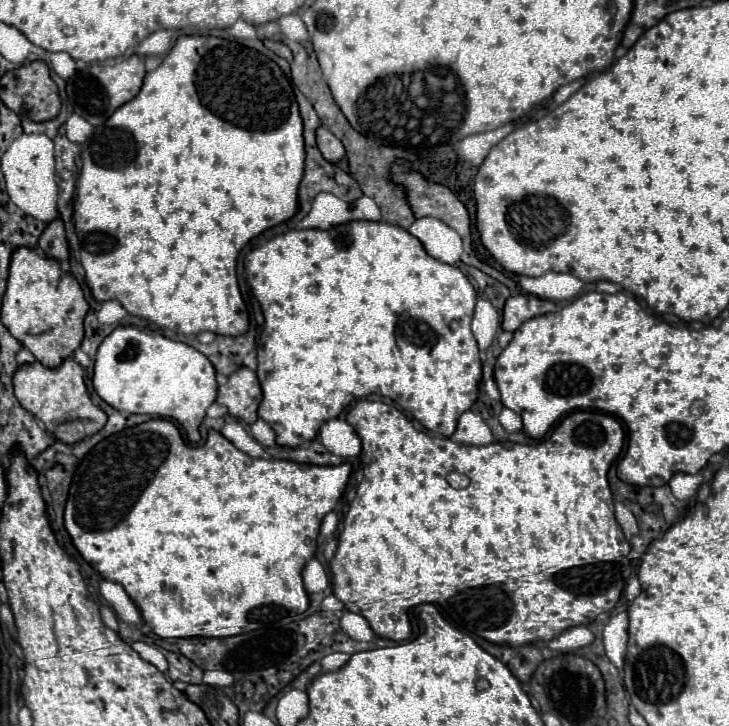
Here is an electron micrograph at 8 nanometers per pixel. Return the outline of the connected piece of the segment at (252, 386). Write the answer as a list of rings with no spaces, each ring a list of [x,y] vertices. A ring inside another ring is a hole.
[[[238,368],[224,386],[218,388],[218,404],[226,406],[228,412],[248,424],[258,420],[258,404],[262,402],[262,390],[256,378],[256,372],[250,368]]]

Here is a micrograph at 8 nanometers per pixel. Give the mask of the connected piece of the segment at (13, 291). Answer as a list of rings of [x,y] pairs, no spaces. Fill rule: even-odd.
[[[18,248],[12,254],[8,288],[2,300],[2,324],[40,364],[58,368],[66,358],[74,356],[84,340],[84,316],[88,308],[80,284],[70,274],[64,274],[56,260],[40,258],[28,248]]]

